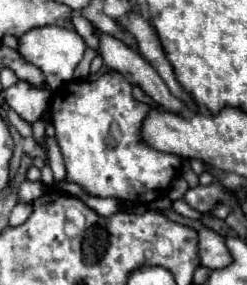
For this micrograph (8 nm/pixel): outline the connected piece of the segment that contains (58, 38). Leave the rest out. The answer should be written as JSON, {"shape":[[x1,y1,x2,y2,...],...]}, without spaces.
{"shape":[[43,26,43,28,35,28,31,32,27,32,25,36,19,38,19,52,21,56,25,56,25,60,37,64,43,74,45,74,45,82,49,84,51,90,57,90,63,82,71,82,73,80,73,70,77,68,77,64,83,58,83,52,87,48,85,40,69,28,61,28,61,26]]}

